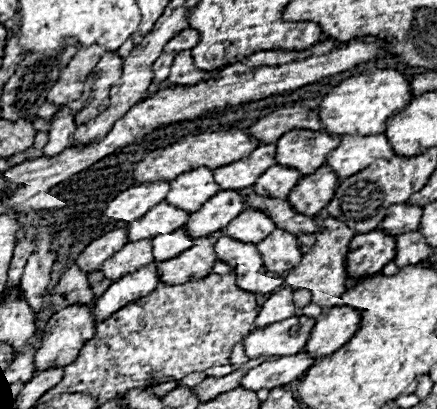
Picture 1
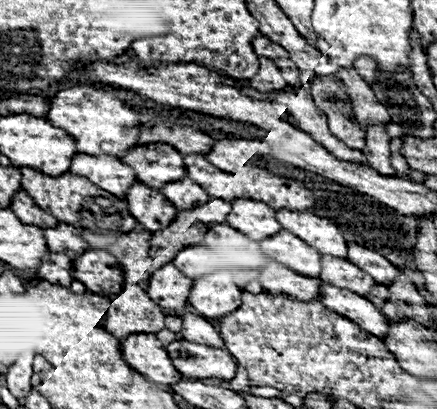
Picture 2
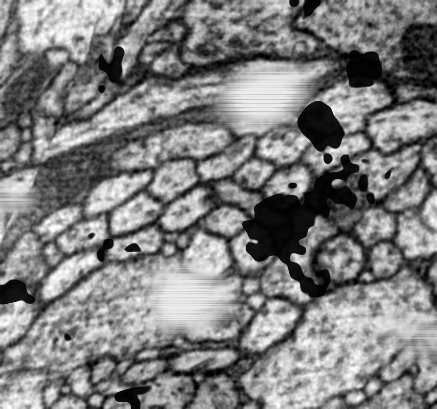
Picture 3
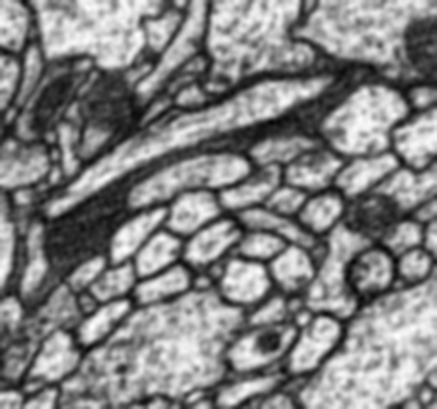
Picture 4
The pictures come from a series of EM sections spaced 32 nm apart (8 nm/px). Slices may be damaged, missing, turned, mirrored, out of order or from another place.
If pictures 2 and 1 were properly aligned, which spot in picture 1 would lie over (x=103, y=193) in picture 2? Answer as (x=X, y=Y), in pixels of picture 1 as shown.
(x=357, y=176)

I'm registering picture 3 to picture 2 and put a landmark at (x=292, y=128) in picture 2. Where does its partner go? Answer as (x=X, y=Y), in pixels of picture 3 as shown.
(x=131, y=89)

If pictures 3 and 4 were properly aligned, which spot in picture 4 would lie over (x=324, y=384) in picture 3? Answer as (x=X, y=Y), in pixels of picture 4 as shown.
(x=380, y=395)

